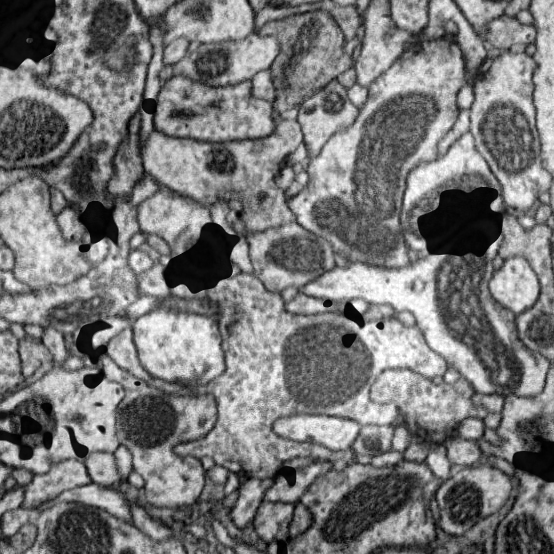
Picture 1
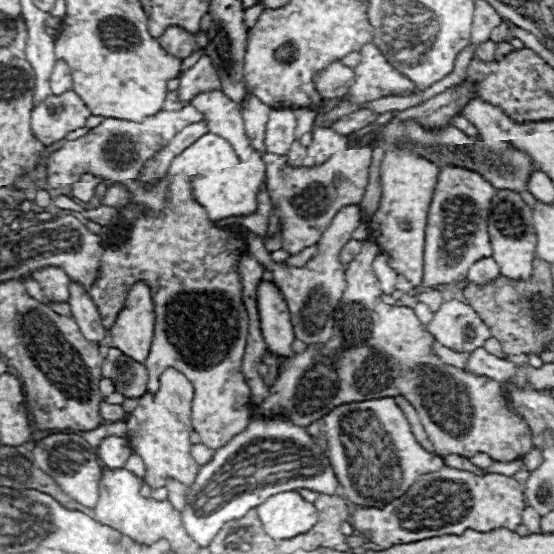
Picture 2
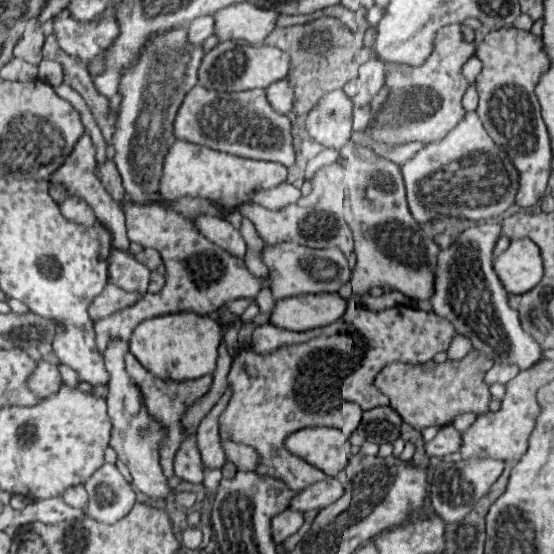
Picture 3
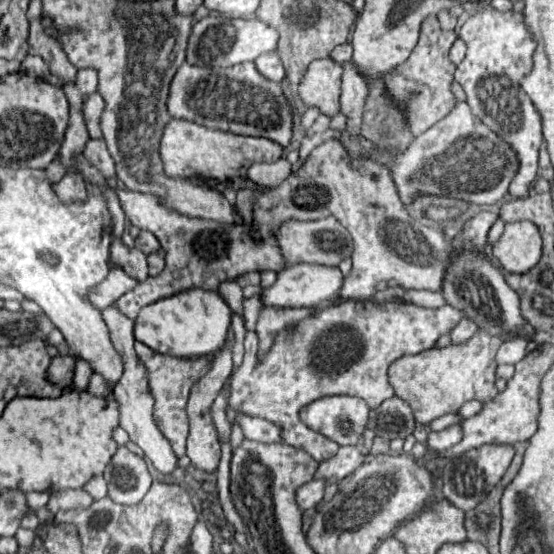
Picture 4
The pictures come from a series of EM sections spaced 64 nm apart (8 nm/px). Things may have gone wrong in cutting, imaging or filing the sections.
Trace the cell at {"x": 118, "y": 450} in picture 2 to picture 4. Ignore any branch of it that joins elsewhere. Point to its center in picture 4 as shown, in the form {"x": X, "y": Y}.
{"x": 438, "y": 442}

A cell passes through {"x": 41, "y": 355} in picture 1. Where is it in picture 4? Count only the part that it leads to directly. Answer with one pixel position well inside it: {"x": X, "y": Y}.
{"x": 61, "y": 371}

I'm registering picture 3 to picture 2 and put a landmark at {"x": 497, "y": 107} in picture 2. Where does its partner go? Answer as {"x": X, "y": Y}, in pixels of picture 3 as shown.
{"x": 107, "y": 57}

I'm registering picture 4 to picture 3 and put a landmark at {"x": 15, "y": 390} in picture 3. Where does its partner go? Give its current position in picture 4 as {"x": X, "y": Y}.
{"x": 25, "y": 383}

